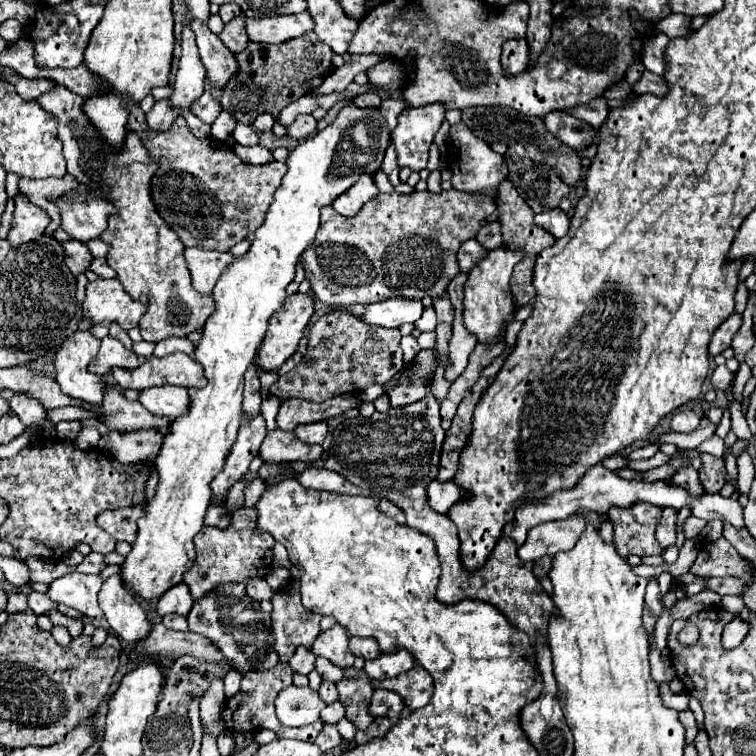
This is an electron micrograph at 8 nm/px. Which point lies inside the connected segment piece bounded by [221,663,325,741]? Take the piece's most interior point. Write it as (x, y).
(252, 708)

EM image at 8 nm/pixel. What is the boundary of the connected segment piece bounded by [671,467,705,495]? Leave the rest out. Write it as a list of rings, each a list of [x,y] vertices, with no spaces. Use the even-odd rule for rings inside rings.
[[[683,467],[679,469],[673,477],[673,483],[675,485],[681,485],[681,487],[687,487],[687,491],[691,491],[691,495],[703,495],[703,485],[699,483],[699,475],[693,467]]]

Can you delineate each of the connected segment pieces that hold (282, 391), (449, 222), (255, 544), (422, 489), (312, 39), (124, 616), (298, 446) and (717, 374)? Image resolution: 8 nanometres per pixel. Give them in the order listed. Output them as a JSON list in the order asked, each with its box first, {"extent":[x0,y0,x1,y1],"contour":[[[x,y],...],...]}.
[{"extent":[271,309,403,401],"contour":[[[335,309],[313,323],[307,341],[307,353],[301,363],[281,375],[277,383],[271,385],[271,395],[285,399],[309,399],[325,401],[335,395],[359,393],[361,389],[379,383],[385,385],[397,371],[403,369],[403,351],[399,347],[399,329],[371,327],[359,321],[345,309]]]},{"extent":[299,189,495,307],"contour":[[[449,189],[449,191],[441,191],[441,193],[431,193],[431,191],[423,191],[423,193],[409,193],[409,195],[399,195],[399,193],[379,193],[375,199],[369,199],[365,203],[365,207],[351,219],[339,215],[331,205],[323,207],[321,211],[321,227],[317,231],[317,237],[315,237],[315,243],[303,251],[303,259],[299,259],[299,263],[303,265],[305,269],[305,279],[311,283],[311,291],[315,295],[315,299],[323,301],[325,305],[329,307],[347,307],[347,305],[353,305],[353,303],[361,303],[361,305],[369,305],[369,303],[377,303],[377,301],[383,301],[383,299],[389,299],[389,297],[395,297],[395,295],[403,295],[405,299],[423,299],[423,297],[439,297],[447,291],[447,285],[449,281],[459,273],[459,265],[457,265],[457,249],[461,247],[463,241],[471,239],[477,235],[477,229],[485,223],[485,217],[489,213],[495,211],[495,201],[489,197],[489,195],[467,195],[467,191],[455,191],[455,189]]]},{"extent":[183,509,275,599],"contour":[[[239,509],[231,517],[229,529],[217,529],[217,527],[203,527],[199,535],[195,535],[195,563],[185,573],[183,583],[189,587],[191,597],[199,599],[213,591],[215,585],[237,581],[245,583],[247,577],[265,577],[269,569],[269,561],[273,561],[273,545],[275,539],[257,527],[257,511],[255,509]]]},{"extent":[323,393,557,637],"contour":[[[431,393],[419,403],[411,403],[401,409],[393,407],[385,415],[375,411],[367,419],[355,417],[339,423],[333,429],[333,443],[327,451],[323,467],[343,475],[353,485],[371,491],[371,495],[375,497],[389,499],[393,505],[403,509],[407,527],[413,527],[435,541],[441,564],[437,587],[437,599],[441,603],[451,605],[461,599],[481,599],[503,611],[503,615],[529,637],[535,637],[537,631],[547,635],[549,619],[551,615],[555,615],[557,607],[533,575],[533,563],[523,563],[517,557],[515,541],[501,537],[487,563],[479,571],[467,571],[465,567],[461,567],[455,523],[445,515],[431,511],[431,507],[427,505],[427,483],[439,473],[439,453],[443,439],[445,431],[441,427],[439,403]]]},{"extent":[221,31,333,125],"contour":[[[313,31],[281,45],[249,43],[245,51],[235,55],[239,73],[223,89],[221,105],[231,113],[235,121],[247,125],[253,123],[261,113],[269,113],[279,119],[283,107],[323,83],[323,79],[331,73],[331,55],[333,51],[325,43],[321,43]]]},{"extent":[99,573,151,647],"contour":[[[119,573],[105,579],[99,591],[99,605],[115,635],[119,635],[127,645],[135,647],[135,643],[141,643],[147,639],[147,633],[151,633],[145,611],[139,607],[135,595],[131,595],[123,585]]]},{"extent":[259,427,323,463],"contour":[[[279,427],[267,431],[259,457],[265,463],[281,463],[281,461],[303,461],[317,463],[321,461],[323,449],[319,445],[307,445],[297,439],[293,431],[281,431]]]},{"extent":[711,365,733,391],"contour":[[[719,365],[719,367],[713,371],[713,375],[711,375],[711,383],[713,383],[713,387],[715,387],[717,391],[727,389],[727,387],[731,385],[731,381],[733,381],[733,373],[731,373],[725,365]]]}]

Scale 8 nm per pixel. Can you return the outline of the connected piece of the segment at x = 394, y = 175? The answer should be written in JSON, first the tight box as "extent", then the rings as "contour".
{"extent":[381,145,402,185],"contour":[[[389,145],[387,153],[385,153],[385,159],[383,159],[381,171],[389,177],[389,181],[391,181],[393,185],[399,185],[399,183],[402,183],[399,178],[400,167],[397,167],[397,157],[395,157],[395,149],[393,149],[393,145]]]}

